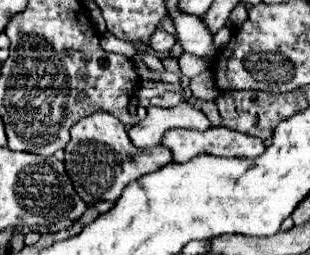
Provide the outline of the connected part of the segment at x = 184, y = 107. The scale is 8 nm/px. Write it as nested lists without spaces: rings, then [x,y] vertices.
[[[181,102],[173,108],[149,106],[145,120],[129,128],[129,138],[137,148],[155,148],[161,144],[167,130],[207,130],[209,126],[211,124],[207,116],[187,102]]]

